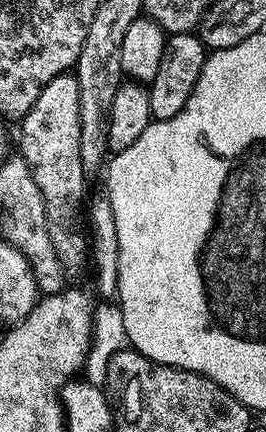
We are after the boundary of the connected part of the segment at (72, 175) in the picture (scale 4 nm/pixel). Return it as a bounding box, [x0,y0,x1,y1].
[18,73,90,275]

